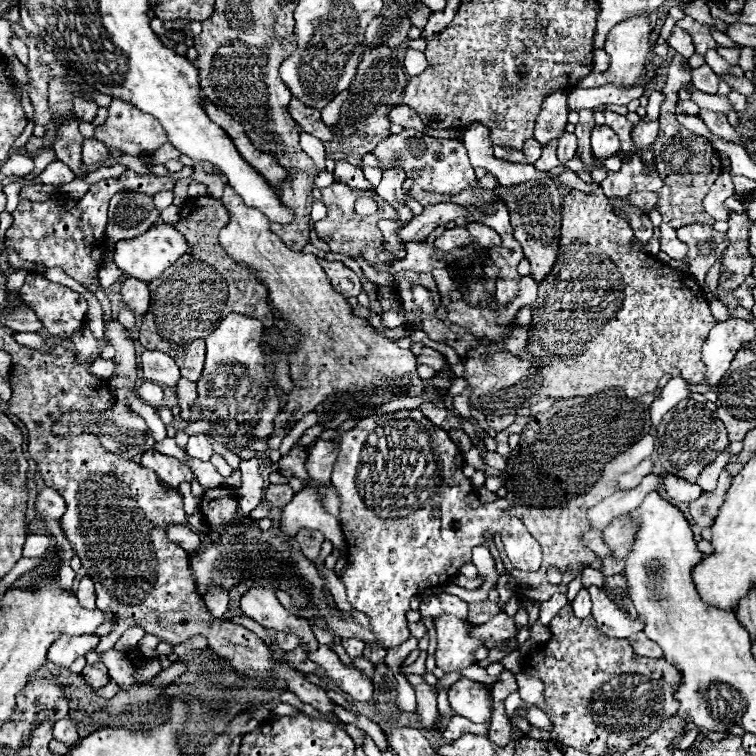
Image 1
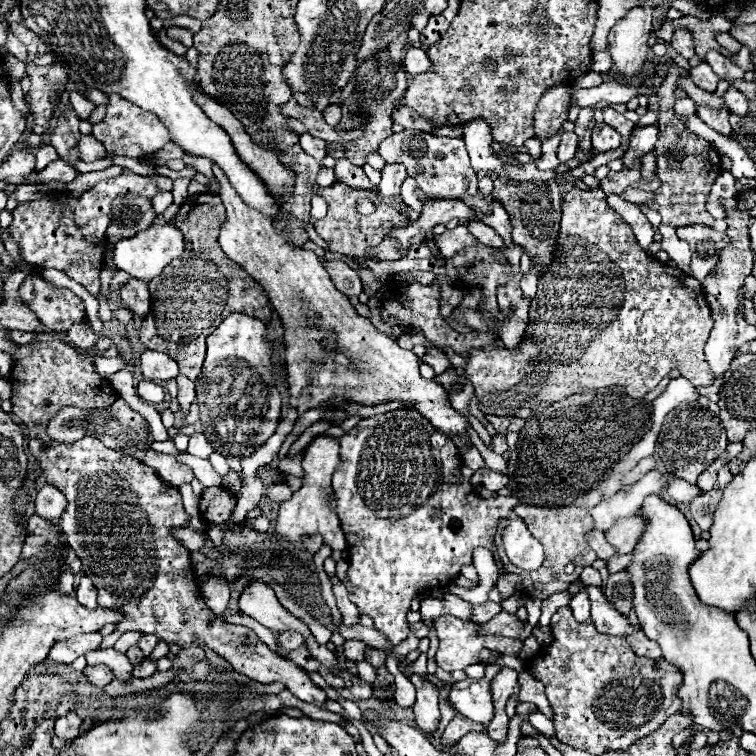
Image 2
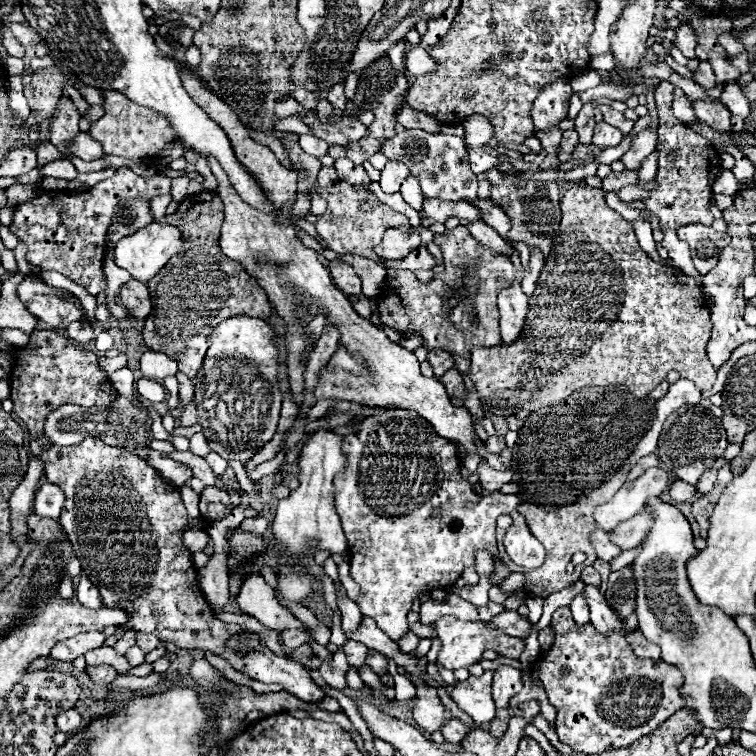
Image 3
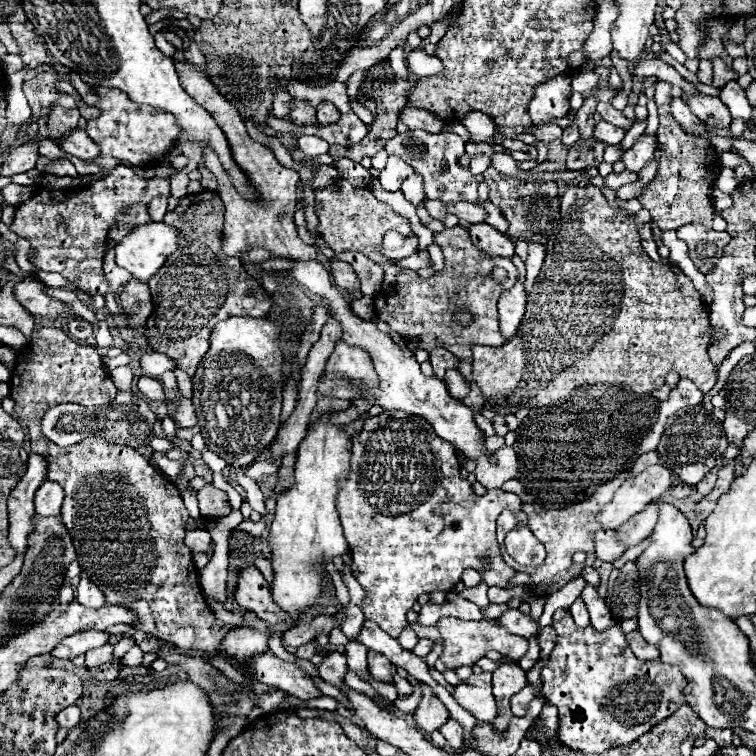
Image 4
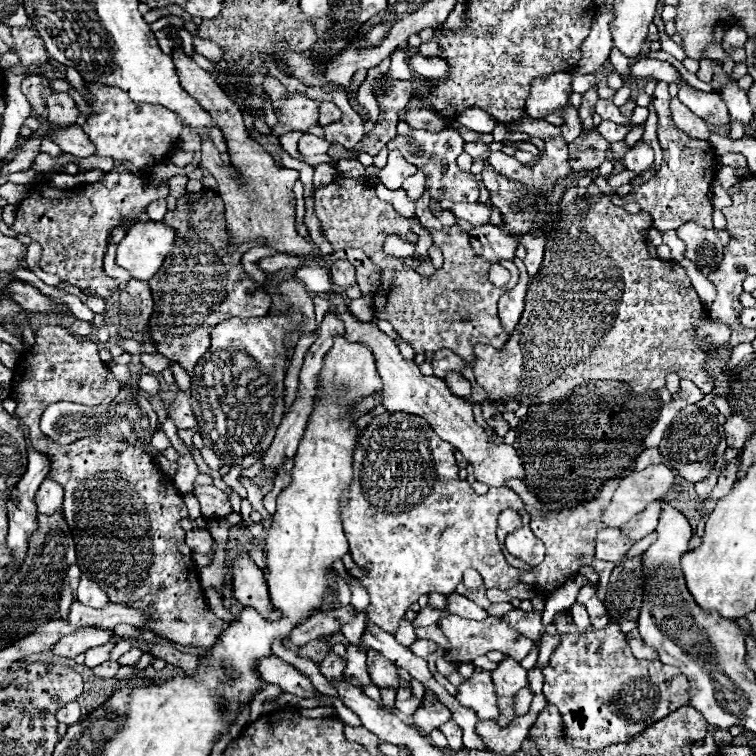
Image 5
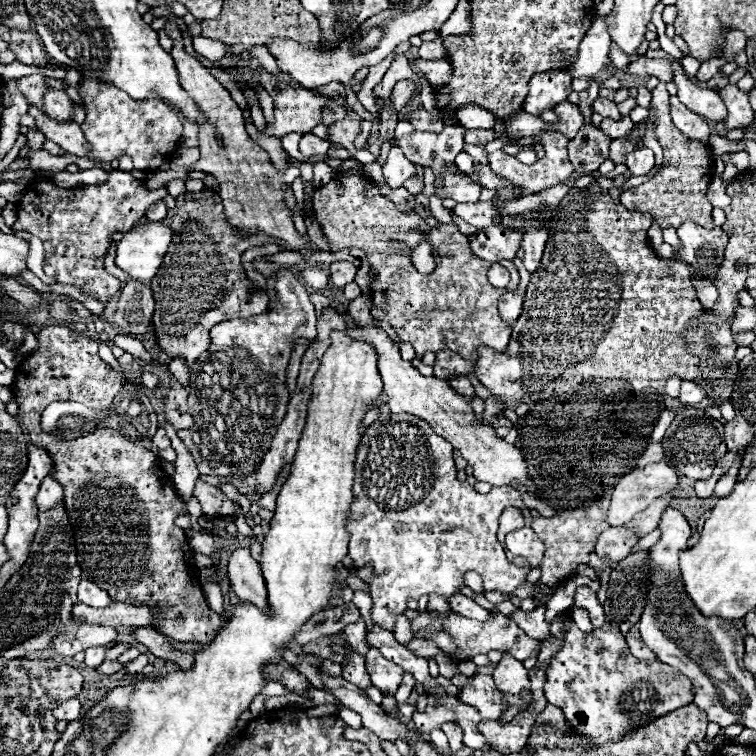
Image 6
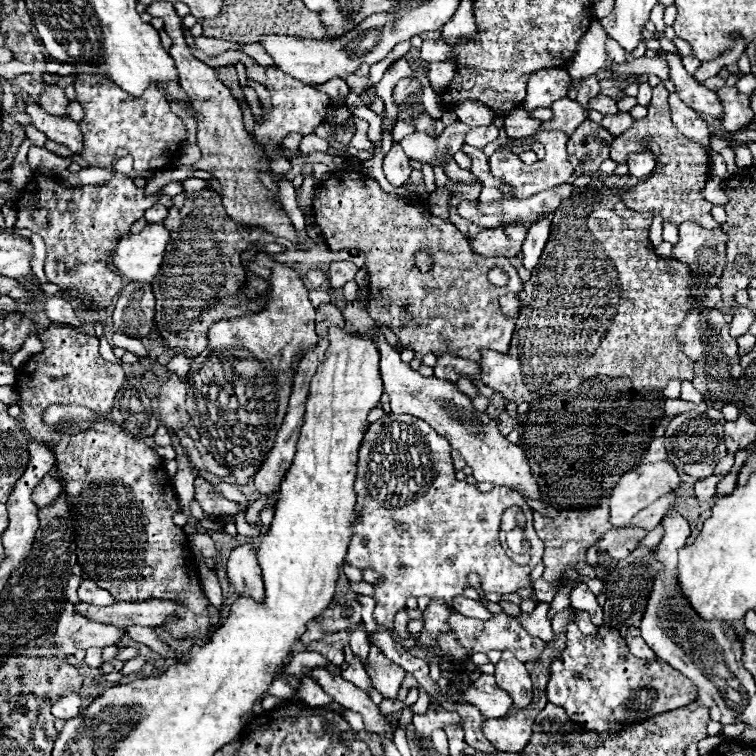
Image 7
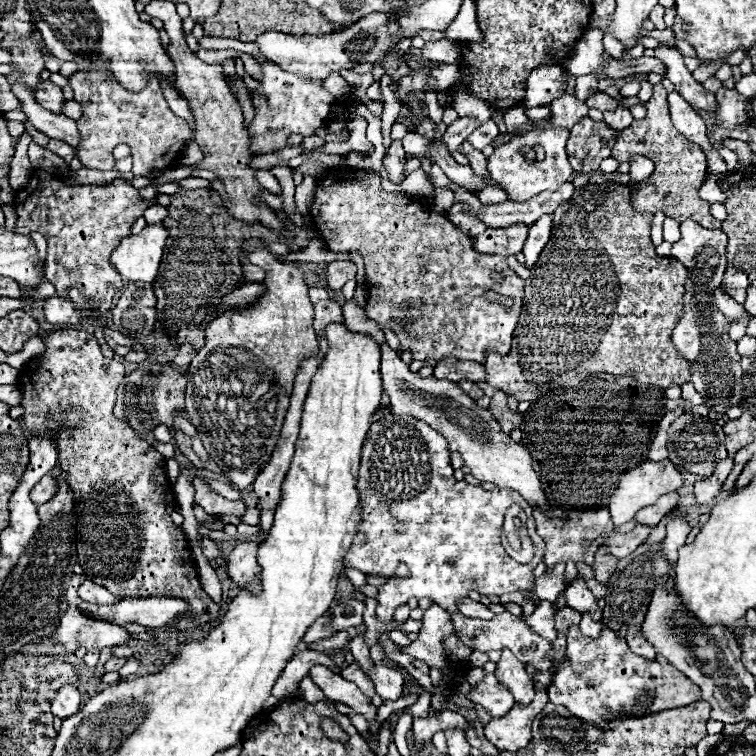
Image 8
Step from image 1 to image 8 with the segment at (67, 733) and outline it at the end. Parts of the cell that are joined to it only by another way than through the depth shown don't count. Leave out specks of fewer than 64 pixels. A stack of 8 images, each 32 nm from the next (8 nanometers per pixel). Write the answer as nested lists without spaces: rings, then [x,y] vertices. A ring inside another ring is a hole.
[[[64,686],[52,702],[52,714],[62,720],[68,716],[74,716],[80,710],[80,700],[82,696],[74,686]]]

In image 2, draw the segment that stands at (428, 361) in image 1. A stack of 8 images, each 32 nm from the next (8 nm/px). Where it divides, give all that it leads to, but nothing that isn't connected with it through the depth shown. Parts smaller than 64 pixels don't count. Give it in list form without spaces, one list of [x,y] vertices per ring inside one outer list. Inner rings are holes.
[[[426,348],[426,354],[424,354],[424,358],[422,358],[420,362],[430,364],[430,366],[434,368],[434,372],[436,372],[436,374],[442,374],[444,370],[452,368],[452,364],[448,362],[446,354],[444,354],[444,352],[440,352],[440,350],[436,350],[436,348]]]

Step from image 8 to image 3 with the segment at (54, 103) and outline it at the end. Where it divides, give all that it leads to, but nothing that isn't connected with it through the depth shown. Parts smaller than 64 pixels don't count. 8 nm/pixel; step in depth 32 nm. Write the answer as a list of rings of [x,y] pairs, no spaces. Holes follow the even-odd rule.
[[[60,98],[56,114],[50,118],[50,142],[64,154],[64,158],[70,158],[70,142],[74,140],[74,134],[78,134],[78,120],[80,114],[76,112],[70,98]]]

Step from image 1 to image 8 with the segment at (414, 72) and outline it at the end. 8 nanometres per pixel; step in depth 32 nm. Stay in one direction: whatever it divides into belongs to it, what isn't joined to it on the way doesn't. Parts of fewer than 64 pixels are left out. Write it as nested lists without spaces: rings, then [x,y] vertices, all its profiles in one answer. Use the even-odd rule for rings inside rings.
[[[438,64],[430,70],[430,76],[436,80],[436,92],[450,88],[460,80],[460,68],[458,64]]]

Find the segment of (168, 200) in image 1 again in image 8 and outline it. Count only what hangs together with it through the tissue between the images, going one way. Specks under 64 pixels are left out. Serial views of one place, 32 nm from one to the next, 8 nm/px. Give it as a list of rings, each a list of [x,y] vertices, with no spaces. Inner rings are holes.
[[[150,206],[146,212],[144,212],[144,218],[146,218],[146,222],[148,224],[160,224],[164,218],[166,218],[166,214],[168,214],[168,210],[164,208],[164,206]]]

